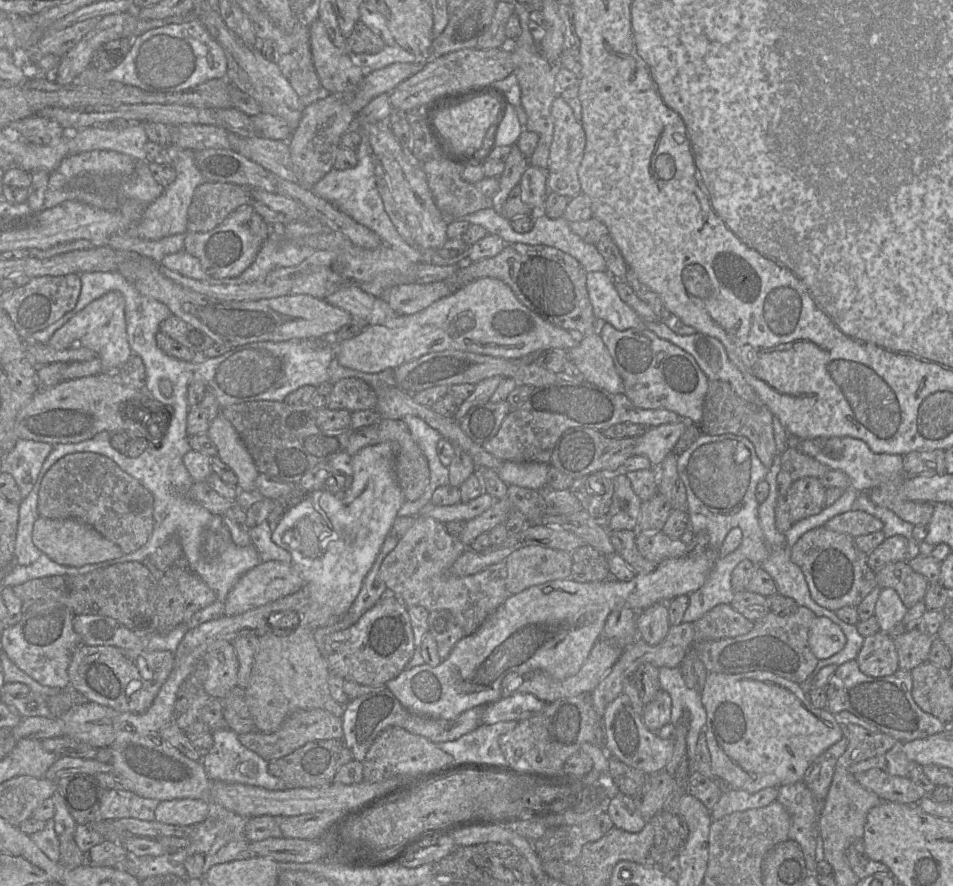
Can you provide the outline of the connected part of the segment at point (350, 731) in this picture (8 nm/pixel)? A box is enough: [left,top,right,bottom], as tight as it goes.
[342,688,450,762]

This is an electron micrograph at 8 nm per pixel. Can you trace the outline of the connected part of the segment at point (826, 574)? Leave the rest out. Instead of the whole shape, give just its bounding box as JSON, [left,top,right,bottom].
[791,526,877,612]

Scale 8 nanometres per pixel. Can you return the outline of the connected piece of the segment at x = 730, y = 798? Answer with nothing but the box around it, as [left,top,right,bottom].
[711,788,778,822]

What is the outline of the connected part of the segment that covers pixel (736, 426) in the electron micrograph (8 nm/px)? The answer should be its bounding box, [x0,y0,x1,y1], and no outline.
[702,381,779,469]

